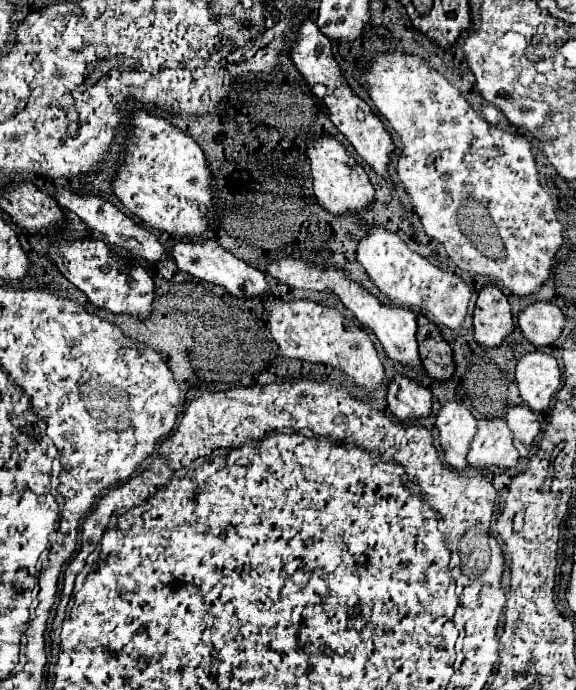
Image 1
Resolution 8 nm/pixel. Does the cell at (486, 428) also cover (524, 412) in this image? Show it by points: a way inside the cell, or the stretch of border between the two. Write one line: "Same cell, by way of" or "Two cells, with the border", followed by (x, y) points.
Two cells, with the border (504, 418), (504, 420), (506, 420), (507, 422), (507, 425), (509, 426), (510, 432), (513, 434), (513, 445), (517, 448), (520, 458)

